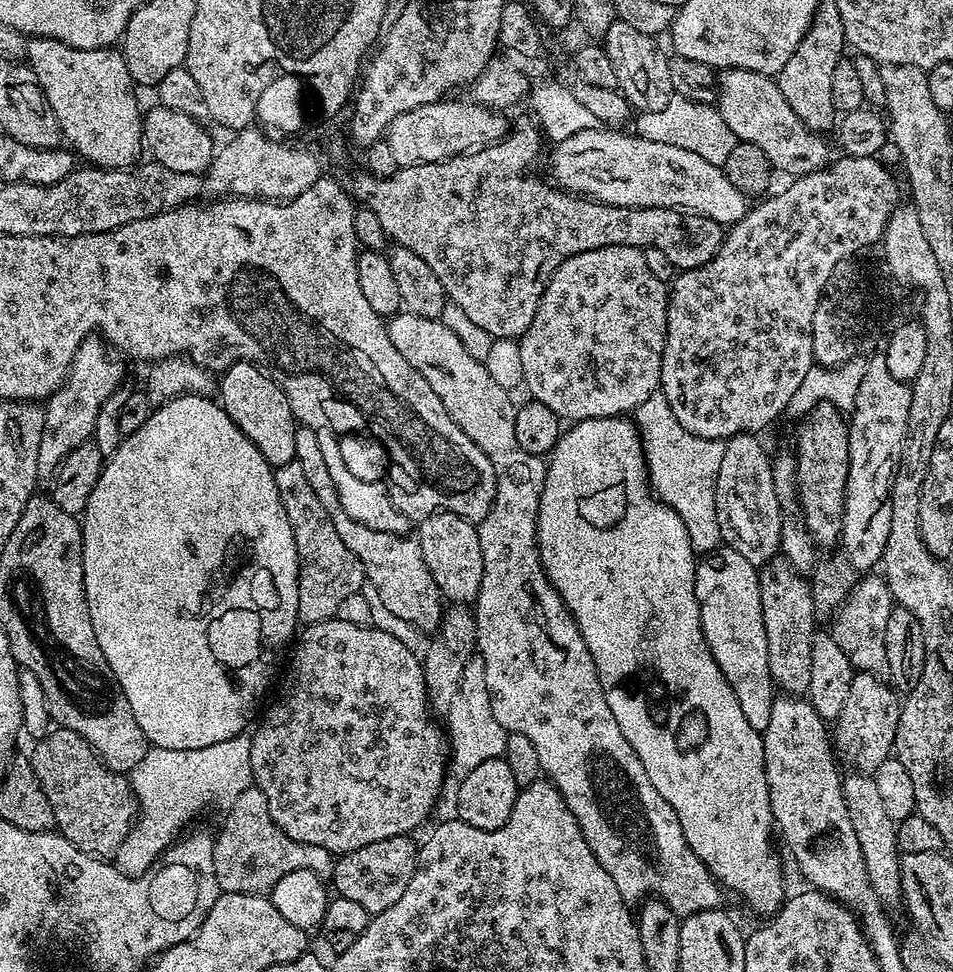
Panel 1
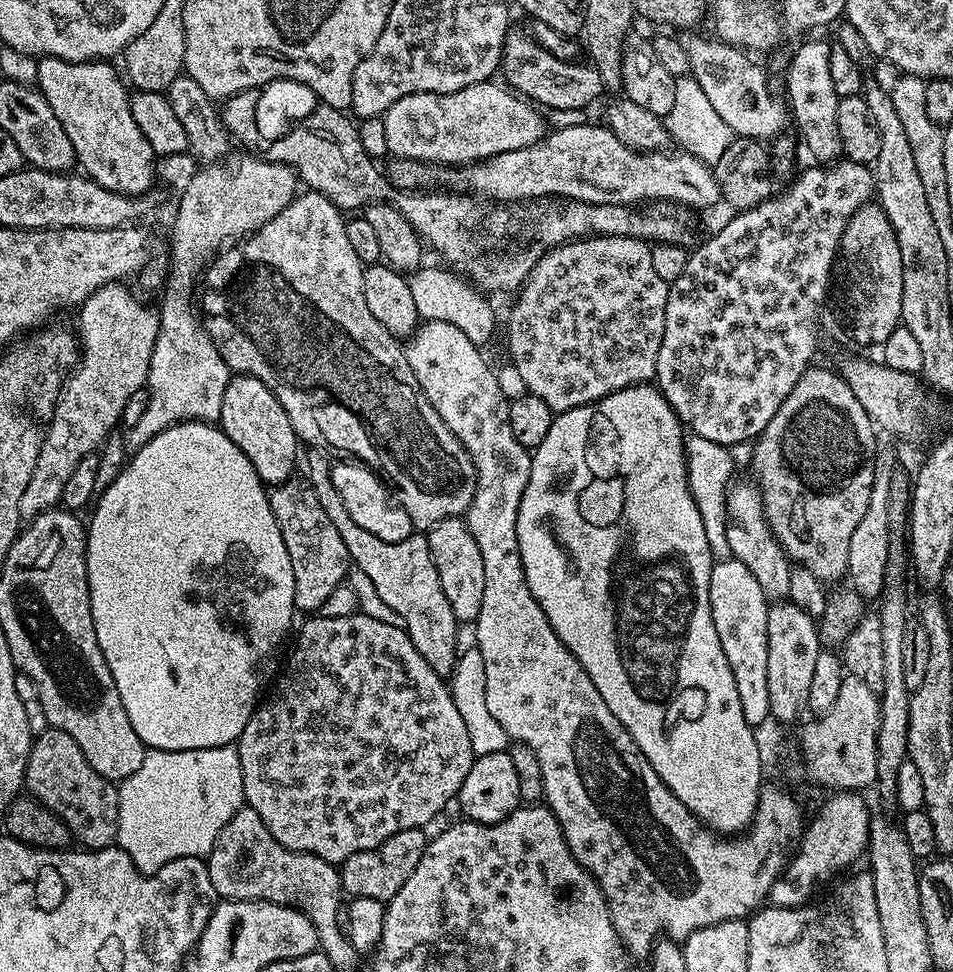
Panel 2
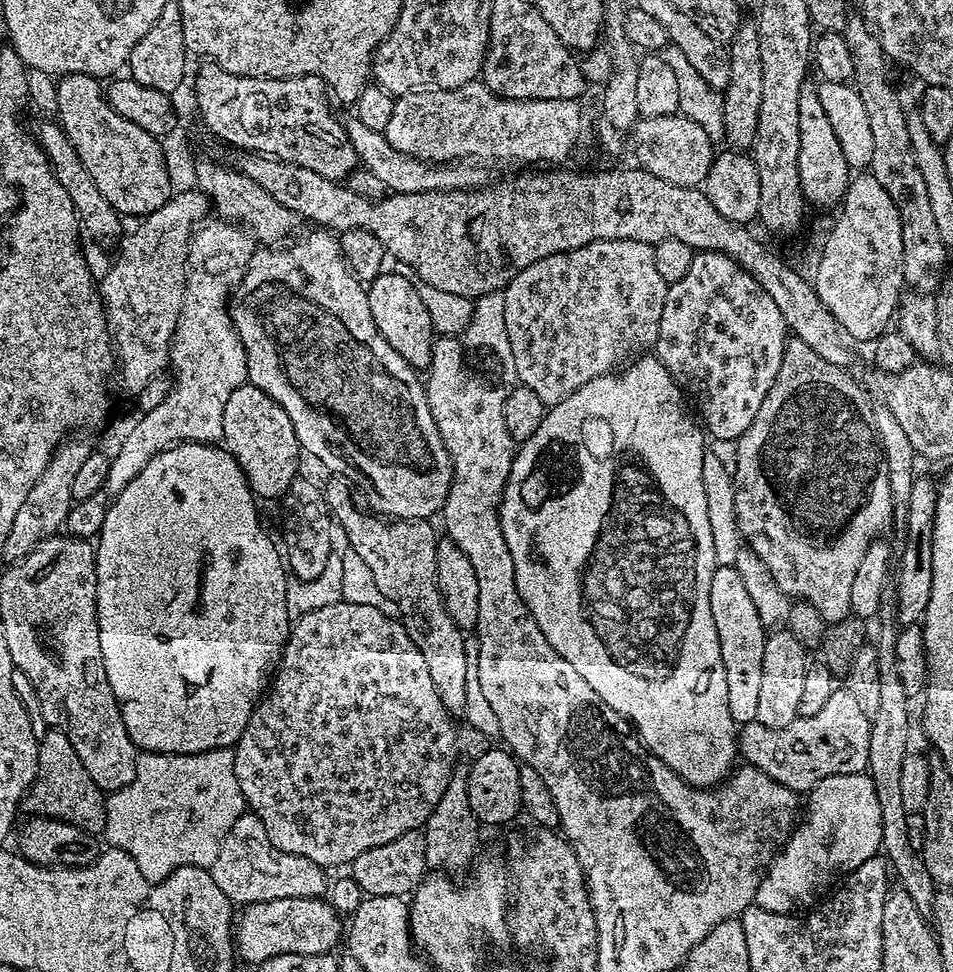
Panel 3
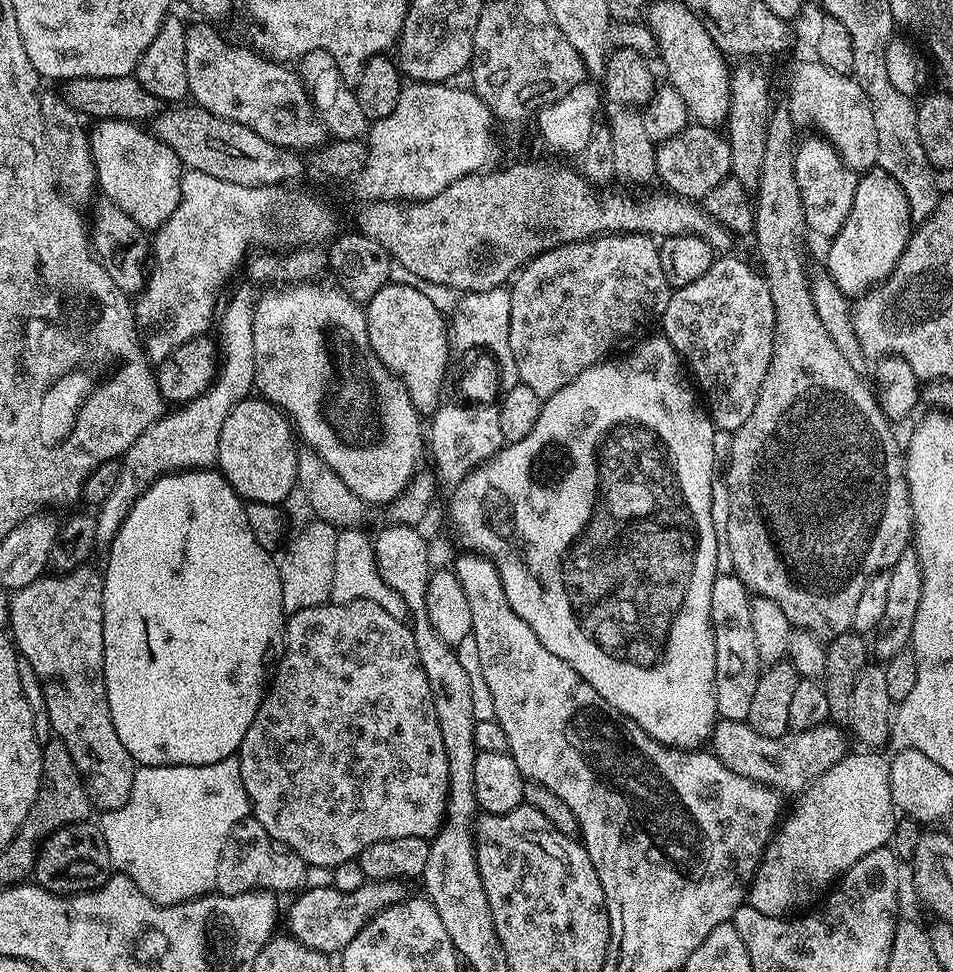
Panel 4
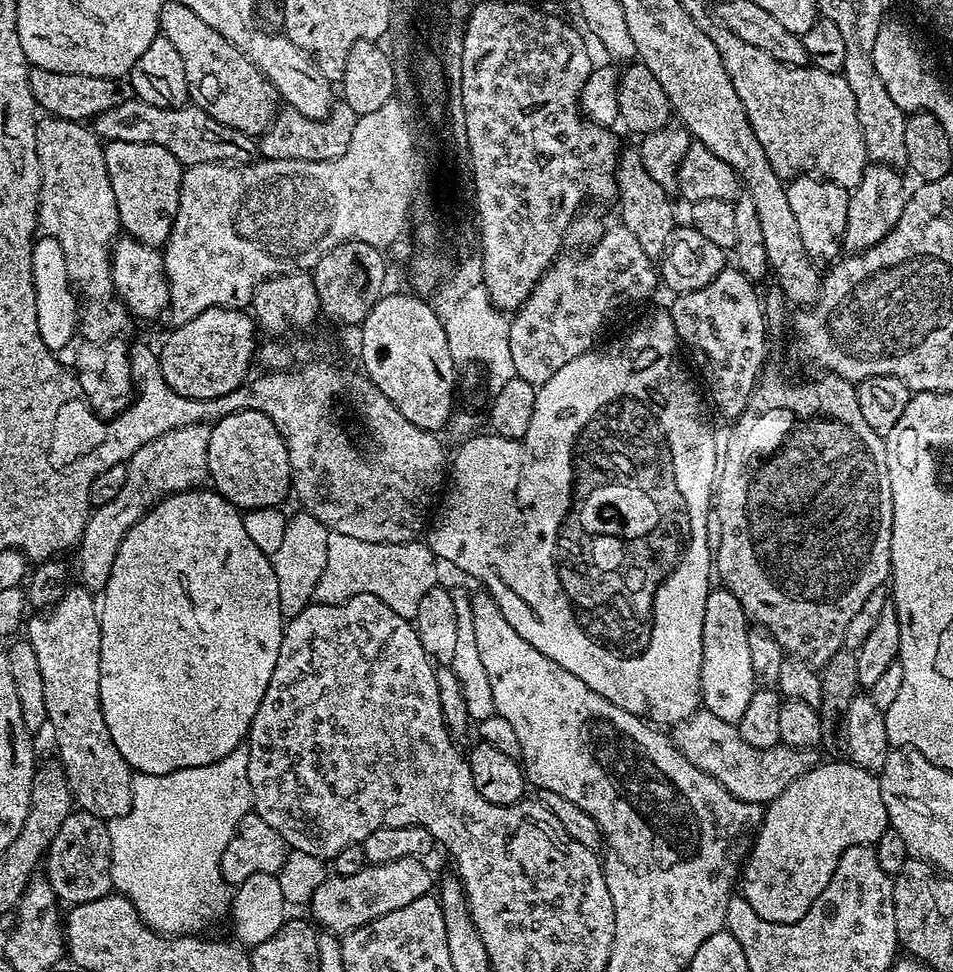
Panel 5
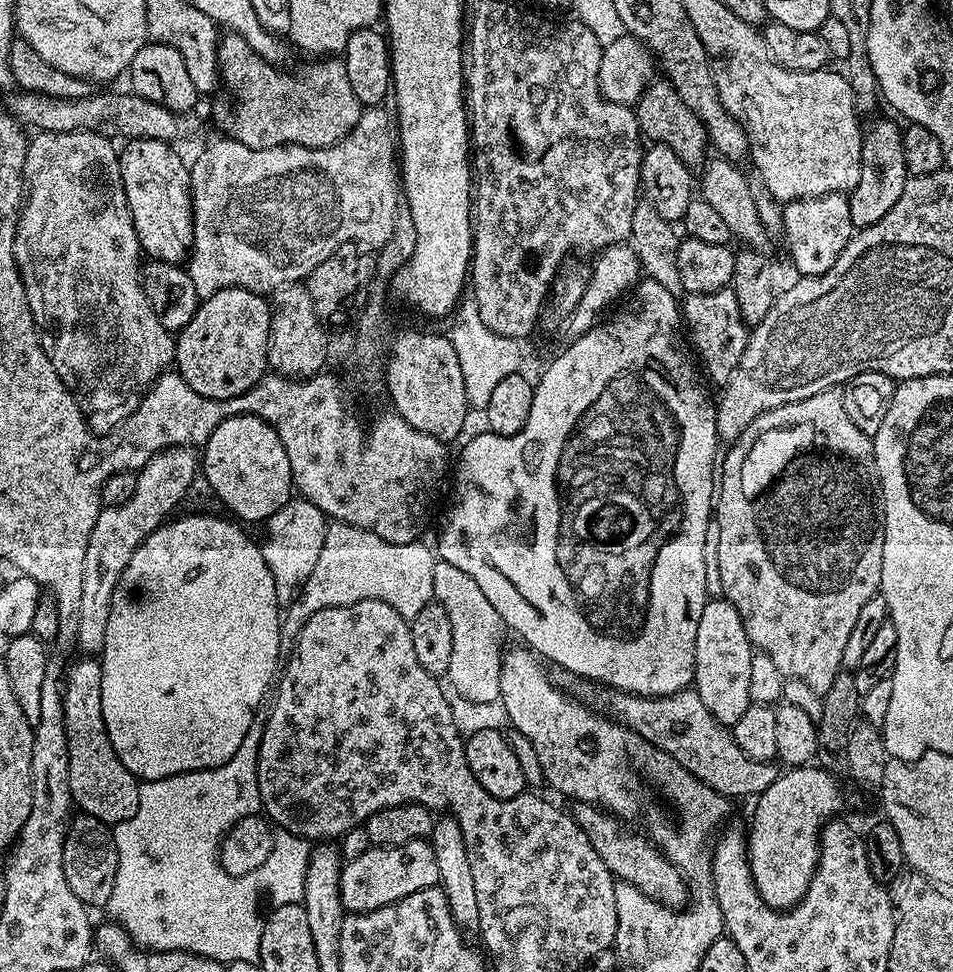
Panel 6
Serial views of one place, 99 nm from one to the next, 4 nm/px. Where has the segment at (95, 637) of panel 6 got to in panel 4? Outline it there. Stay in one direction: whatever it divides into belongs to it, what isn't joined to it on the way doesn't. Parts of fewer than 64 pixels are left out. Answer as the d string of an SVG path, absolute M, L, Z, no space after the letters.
M232 296L228 305L219 313L220 340L218 339L219 364L215 379L200 396L165 411L138 437L120 460L120 473L114 482L114 490L98 506L95 513L96 540L111 542L124 521L124 515L132 503L154 483L159 476L181 470L208 468L216 464L218 438L226 414L241 398L253 391L256 375L254 374L254 346L252 342L252 304L244 296Z

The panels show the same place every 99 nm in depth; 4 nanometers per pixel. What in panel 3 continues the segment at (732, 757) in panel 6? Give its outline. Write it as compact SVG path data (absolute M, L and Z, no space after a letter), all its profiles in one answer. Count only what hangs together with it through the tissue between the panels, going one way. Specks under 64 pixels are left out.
M838 686L834 694L830 694L826 706L818 710L813 716L797 716L790 726L785 728L767 728L755 722L743 725L738 732L738 752L744 756L751 767L762 770L774 778L774 782L782 782L790 790L797 794L808 794L820 780L830 775L863 773L868 766L870 758L870 736L872 721L858 704L858 698L854 696L851 688Z

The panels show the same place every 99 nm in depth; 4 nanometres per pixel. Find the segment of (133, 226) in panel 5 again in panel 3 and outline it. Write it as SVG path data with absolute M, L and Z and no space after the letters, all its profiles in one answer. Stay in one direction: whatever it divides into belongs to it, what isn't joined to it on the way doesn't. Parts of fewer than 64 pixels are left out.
M86 74L59 77L55 115L66 138L70 138L74 150L78 150L82 166L86 166L90 178L94 178L94 186L102 190L102 198L106 198L121 217L143 218L162 207L174 192L167 177L162 146L157 137L115 112L100 84L97 77Z

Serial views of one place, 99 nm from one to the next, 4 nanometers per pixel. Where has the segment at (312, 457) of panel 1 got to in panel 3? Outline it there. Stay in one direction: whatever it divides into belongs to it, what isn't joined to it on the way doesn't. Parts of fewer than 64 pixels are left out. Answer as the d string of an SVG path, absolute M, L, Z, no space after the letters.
M332 474L327 477L328 481L323 481L322 491L324 493L324 501L328 503L328 510L332 513L335 523L344 531L344 536L348 539L346 542L347 547L358 552L359 557L366 562L367 569L369 569L374 576L375 585L382 590L383 594L398 606L399 621L403 624L406 634L410 634L410 642L414 642L414 646L418 646L418 650L422 653L422 658L426 658L426 667L430 669L430 679L434 681L434 686L438 690L438 698L442 698L442 706L446 706L448 713L453 718L463 717L464 711L466 710L466 666L470 662L470 648L464 645L465 633L457 626L454 622L454 618L450 618L450 614L446 610L446 606L442 602L442 594L438 590L438 570L436 569L436 542L438 539L438 533L431 528L431 523L428 520L398 520L395 518L381 518L379 515L373 514L371 511L363 512L362 509L356 508L356 504L352 501L352 496L348 493L349 485L345 483L341 477Z

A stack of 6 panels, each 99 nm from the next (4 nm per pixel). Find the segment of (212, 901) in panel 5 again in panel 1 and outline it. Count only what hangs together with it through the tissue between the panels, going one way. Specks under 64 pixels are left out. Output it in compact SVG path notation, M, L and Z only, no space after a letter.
M241 734L226 738L226 742L217 742L214 746L202 746L202 750L149 747L146 758L142 758L142 762L138 762L138 766L130 773L138 815L130 834L126 834L115 854L116 867L133 878L142 875L159 861L165 850L172 847L177 837L185 831L183 828L203 808L211 804L227 806L234 798L238 798L238 794L242 794L242 790L250 787L251 741L251 735Z

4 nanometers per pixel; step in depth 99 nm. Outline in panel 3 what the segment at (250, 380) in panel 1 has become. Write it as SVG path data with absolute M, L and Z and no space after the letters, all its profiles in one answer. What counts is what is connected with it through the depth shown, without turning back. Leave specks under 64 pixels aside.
M253 384L238 386L234 394L226 401L226 414L222 414L222 430L224 431L223 447L238 462L244 477L257 497L272 500L283 497L292 481L297 479L296 459L302 456L298 438L294 434L294 426L290 418L286 418L286 410Z

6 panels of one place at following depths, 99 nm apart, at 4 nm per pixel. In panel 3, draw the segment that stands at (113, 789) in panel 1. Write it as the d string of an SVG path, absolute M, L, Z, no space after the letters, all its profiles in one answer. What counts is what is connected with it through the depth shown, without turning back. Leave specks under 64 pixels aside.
M50 730L39 737L38 770L36 781L28 789L26 808L34 816L46 816L50 820L66 820L83 826L93 834L103 833L106 826L106 794L86 774L86 766L82 766L82 758L78 758L74 746L70 746L70 738L59 730Z

